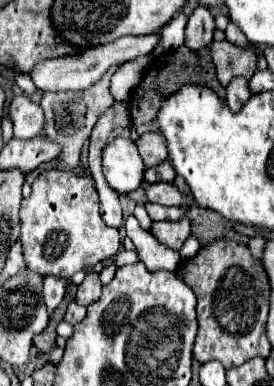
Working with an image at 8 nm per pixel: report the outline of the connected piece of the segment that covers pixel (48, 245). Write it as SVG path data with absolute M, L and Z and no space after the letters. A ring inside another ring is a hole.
M50 169L32 181L32 195L20 209L20 243L26 267L40 275L58 275L70 279L84 267L110 259L120 249L118 229L108 227L100 215L98 191L92 177L80 177L70 171Z

